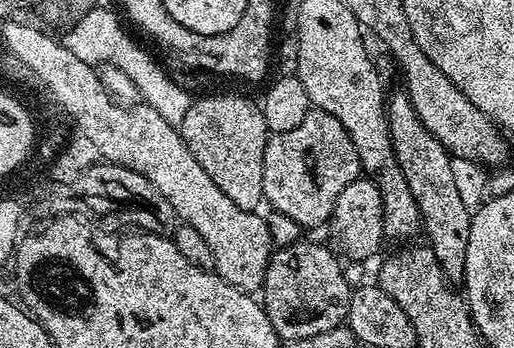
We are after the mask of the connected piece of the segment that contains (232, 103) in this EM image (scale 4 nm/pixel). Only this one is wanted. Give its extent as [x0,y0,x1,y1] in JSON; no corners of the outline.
[180,95,268,211]

